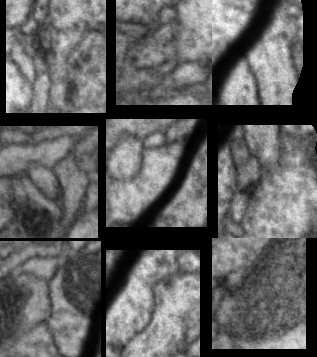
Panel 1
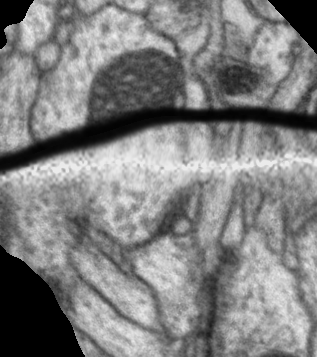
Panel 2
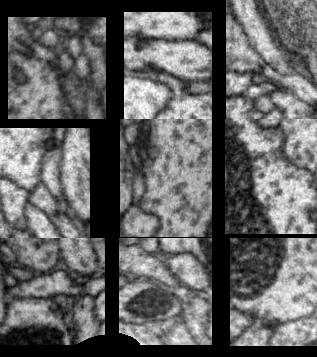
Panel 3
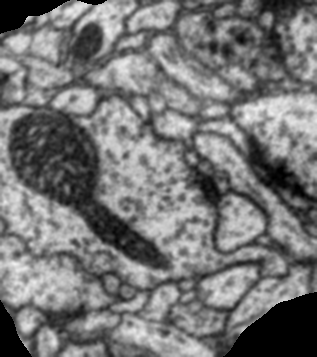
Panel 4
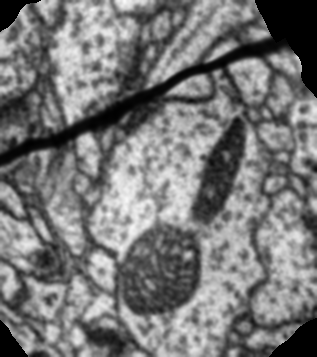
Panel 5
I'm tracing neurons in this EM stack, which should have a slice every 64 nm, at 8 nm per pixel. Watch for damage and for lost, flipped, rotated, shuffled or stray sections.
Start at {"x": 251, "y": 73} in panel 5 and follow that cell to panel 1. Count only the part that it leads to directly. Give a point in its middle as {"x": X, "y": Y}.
{"x": 235, "y": 88}

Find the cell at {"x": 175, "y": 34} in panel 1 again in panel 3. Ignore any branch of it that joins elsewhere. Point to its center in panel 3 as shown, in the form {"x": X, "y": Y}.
{"x": 15, "y": 198}

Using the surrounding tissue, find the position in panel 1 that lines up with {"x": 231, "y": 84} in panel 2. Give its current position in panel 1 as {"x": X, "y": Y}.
{"x": 39, "y": 216}

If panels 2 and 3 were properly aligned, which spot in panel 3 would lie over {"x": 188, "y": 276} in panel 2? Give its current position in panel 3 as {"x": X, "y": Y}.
{"x": 101, "y": 112}

